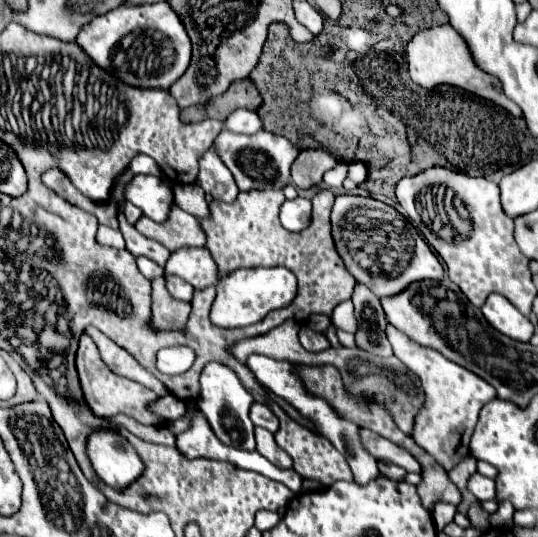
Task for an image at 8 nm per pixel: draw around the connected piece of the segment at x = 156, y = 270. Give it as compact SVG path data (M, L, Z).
M136 257L136 263L138 263L138 269L142 271L142 275L148 277L148 279L154 279L154 277L158 277L158 275L164 273L164 269L162 269L160 265L156 265L156 263L154 263L152 259L148 259L148 257Z

